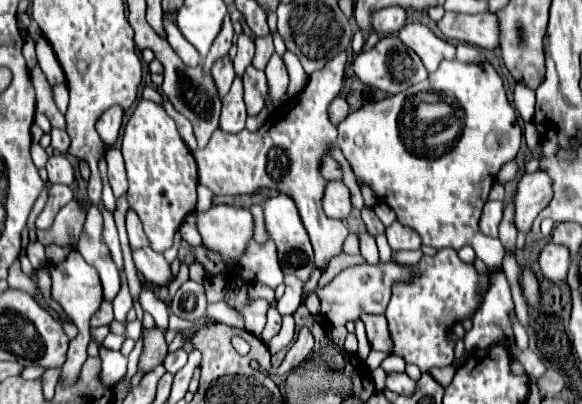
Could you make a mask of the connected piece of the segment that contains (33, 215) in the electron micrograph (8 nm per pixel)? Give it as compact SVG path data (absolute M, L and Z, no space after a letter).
M44 186L42 189L42 192L40 193L40 196L38 197L38 200L36 200L32 212L30 212L28 220L27 220L27 226L29 229L35 228L35 221L38 215L41 213L41 211L44 209L46 202L48 199L48 193L47 188Z

